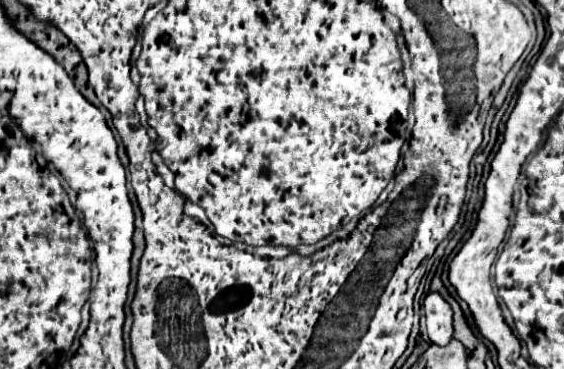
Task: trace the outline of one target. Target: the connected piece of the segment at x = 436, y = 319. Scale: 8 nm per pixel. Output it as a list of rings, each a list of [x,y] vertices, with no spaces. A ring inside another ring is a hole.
[[[428,292],[424,298],[424,316],[428,336],[434,344],[444,346],[452,338],[452,308],[440,292]]]

